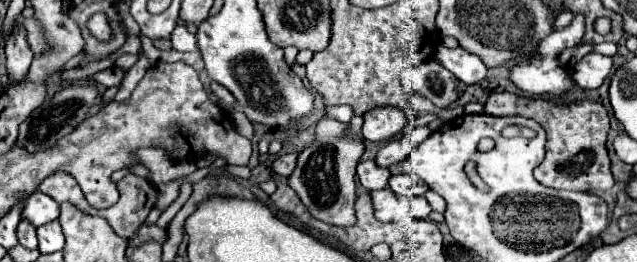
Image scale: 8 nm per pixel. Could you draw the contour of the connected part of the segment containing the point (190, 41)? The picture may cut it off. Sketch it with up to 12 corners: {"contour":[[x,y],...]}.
{"contour":[[182,24],[174,28],[170,40],[178,52],[194,52],[196,36]]}

